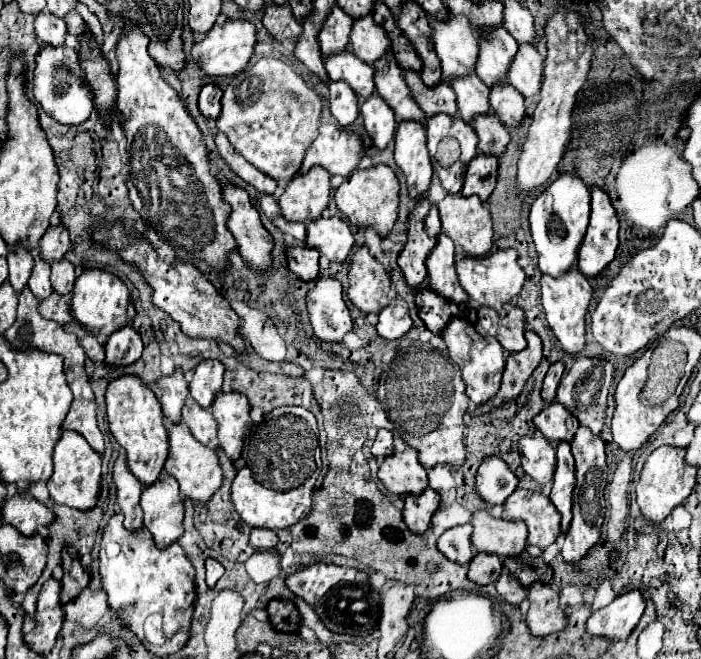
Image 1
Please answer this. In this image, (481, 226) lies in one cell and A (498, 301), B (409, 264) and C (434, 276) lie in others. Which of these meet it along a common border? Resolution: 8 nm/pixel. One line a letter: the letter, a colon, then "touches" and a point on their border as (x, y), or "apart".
A: touches (477, 256)
B: touches (439, 217)
C: touches (449, 237)

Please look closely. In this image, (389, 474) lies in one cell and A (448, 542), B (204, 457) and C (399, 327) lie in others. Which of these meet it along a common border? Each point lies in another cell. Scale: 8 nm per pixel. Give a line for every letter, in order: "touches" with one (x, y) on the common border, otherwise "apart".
A: apart
B: apart
C: apart

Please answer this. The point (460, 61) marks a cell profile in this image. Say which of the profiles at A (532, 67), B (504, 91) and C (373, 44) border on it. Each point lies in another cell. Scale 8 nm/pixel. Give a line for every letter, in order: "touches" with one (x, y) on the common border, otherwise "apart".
A: apart
B: apart
C: apart

